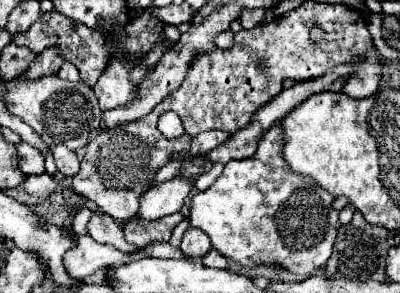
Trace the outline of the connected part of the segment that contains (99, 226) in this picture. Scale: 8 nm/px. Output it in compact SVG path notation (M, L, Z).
M94 213L94 215L92 215L92 219L90 219L90 223L88 223L88 235L90 235L94 241L98 241L98 243L114 245L118 251L122 251L122 253L126 253L126 255L134 255L134 253L140 251L140 247L126 243L122 229L120 229L120 227L114 223L114 219L110 219L110 215L106 215L106 213L102 213L102 217L100 217L100 213Z

